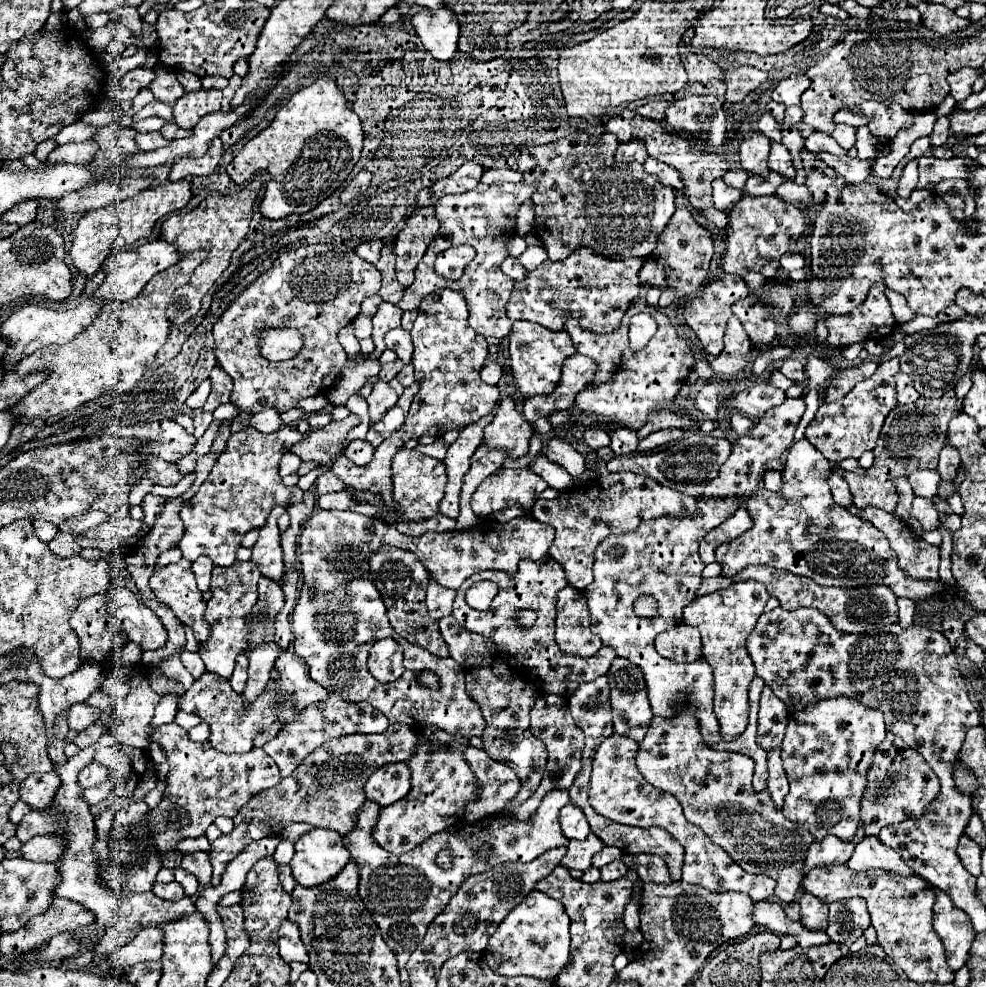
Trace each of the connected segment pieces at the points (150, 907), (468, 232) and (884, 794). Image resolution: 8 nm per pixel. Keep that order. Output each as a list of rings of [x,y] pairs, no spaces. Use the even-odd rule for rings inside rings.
[[[57,769],[59,777],[61,777],[61,787],[55,795],[53,807],[49,811],[29,811],[21,823],[17,825],[17,839],[21,843],[27,843],[29,839],[33,839],[37,833],[47,835],[47,833],[55,833],[55,835],[65,835],[67,837],[67,851],[63,853],[63,857],[59,859],[59,875],[61,875],[61,883],[55,889],[57,897],[67,897],[73,899],[77,903],[81,903],[85,909],[95,913],[95,927],[97,933],[103,933],[107,927],[117,927],[117,929],[147,929],[147,927],[155,927],[161,923],[169,923],[173,919],[181,919],[181,915],[189,915],[195,911],[195,903],[189,897],[183,897],[179,901],[165,901],[165,899],[157,899],[151,891],[149,893],[137,893],[131,897],[117,897],[111,891],[107,891],[99,879],[97,879],[97,861],[95,861],[95,853],[93,853],[93,843],[95,843],[95,825],[93,825],[93,815],[89,811],[89,805],[81,799],[83,789],[79,787],[75,775],[65,773],[65,769]]]
[[[529,173],[523,175],[521,183],[501,183],[501,185],[489,185],[485,187],[483,183],[479,183],[477,189],[461,193],[461,195],[445,195],[439,199],[439,203],[435,205],[435,215],[441,223],[439,233],[435,235],[433,243],[429,243],[423,259],[419,261],[417,269],[415,269],[415,281],[413,285],[409,285],[405,289],[403,299],[397,303],[399,309],[403,311],[411,311],[417,309],[421,299],[425,295],[429,295],[433,289],[437,287],[449,287],[455,291],[461,291],[463,297],[467,299],[467,307],[469,307],[469,325],[483,337],[497,337],[503,339],[509,335],[511,331],[511,319],[507,317],[505,305],[511,297],[513,291],[513,281],[499,269],[503,259],[507,257],[507,239],[509,235],[513,235],[515,231],[515,217],[517,217],[517,209],[521,203],[525,203],[527,199],[531,199],[533,191],[537,189],[537,183],[533,181],[533,177]],[[453,245],[473,245],[477,255],[475,259],[467,265],[465,273],[461,279],[451,281],[445,279],[441,275],[435,273],[435,257],[437,253],[453,247]]]
[[[887,733],[885,741],[875,751],[875,763],[869,769],[869,787],[861,799],[861,821],[865,823],[867,835],[879,835],[879,831],[887,825],[921,815],[937,793],[939,779],[925,763],[923,755],[909,749],[893,733]]]

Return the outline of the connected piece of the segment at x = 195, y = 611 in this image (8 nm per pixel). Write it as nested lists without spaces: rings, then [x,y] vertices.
[[[181,559],[179,563],[169,563],[161,571],[155,571],[149,579],[149,587],[155,597],[169,605],[175,615],[193,629],[199,643],[209,639],[209,623],[205,623],[205,601],[203,593],[197,589],[195,575],[191,573],[191,563]]]

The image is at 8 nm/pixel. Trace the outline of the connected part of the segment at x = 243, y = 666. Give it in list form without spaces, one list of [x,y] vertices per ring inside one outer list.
[[[241,653],[237,655],[237,663],[235,663],[235,671],[233,671],[233,677],[229,679],[233,691],[243,691],[245,689],[245,683],[247,683],[247,655]]]

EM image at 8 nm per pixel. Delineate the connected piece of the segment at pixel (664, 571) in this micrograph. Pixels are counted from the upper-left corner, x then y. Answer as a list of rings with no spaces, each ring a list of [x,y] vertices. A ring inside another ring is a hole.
[[[705,495],[697,497],[697,515],[693,517],[673,517],[673,515],[663,515],[663,517],[657,517],[657,519],[651,519],[649,523],[641,523],[635,531],[629,531],[625,535],[609,535],[605,537],[597,549],[595,549],[595,563],[593,563],[593,573],[595,573],[595,581],[585,589],[585,599],[587,599],[587,607],[589,607],[589,617],[591,617],[591,631],[595,635],[601,637],[603,645],[609,645],[617,651],[619,657],[625,657],[625,659],[631,659],[633,665],[641,667],[645,679],[647,679],[647,693],[649,693],[649,703],[651,703],[651,709],[655,715],[661,715],[665,719],[671,719],[677,715],[679,707],[683,705],[691,705],[697,709],[697,721],[699,721],[699,731],[703,735],[703,741],[713,747],[713,749],[719,749],[719,751],[733,751],[733,753],[743,753],[743,755],[749,755],[755,763],[754,776],[752,780],[753,789],[755,791],[761,791],[765,789],[767,785],[767,753],[757,745],[755,741],[755,729],[757,729],[757,711],[759,711],[759,697],[761,697],[761,691],[765,687],[765,683],[755,677],[753,683],[751,683],[751,689],[749,689],[749,705],[751,705],[751,711],[749,711],[749,725],[747,725],[747,733],[743,733],[741,737],[737,737],[737,749],[733,749],[733,743],[725,743],[721,741],[721,735],[719,735],[719,725],[717,725],[717,719],[713,715],[713,671],[709,667],[709,663],[705,659],[699,659],[695,663],[677,663],[677,661],[671,661],[671,659],[665,659],[661,657],[655,647],[653,647],[653,639],[661,633],[661,623],[665,623],[665,629],[667,629],[667,623],[669,627],[675,625],[675,623],[681,623],[681,611],[685,605],[689,605],[693,601],[693,597],[697,595],[697,589],[701,587],[701,581],[703,581],[703,569],[705,569],[705,563],[701,561],[699,557],[699,541],[703,539],[703,535],[707,535],[709,531],[713,531],[713,527],[719,527],[725,519],[729,519],[729,515],[733,515],[733,511],[737,511],[739,507],[739,499],[733,497],[733,499],[707,499]],[[615,543],[621,543],[625,547],[625,555],[621,559],[611,559],[607,555],[609,547],[615,545]],[[641,593],[649,593],[657,599],[657,609],[659,609],[659,617],[655,619],[639,619],[633,609],[631,609],[631,603],[635,601],[635,597]]]

